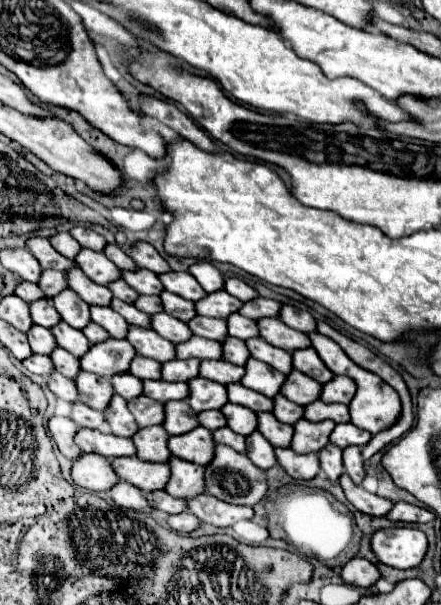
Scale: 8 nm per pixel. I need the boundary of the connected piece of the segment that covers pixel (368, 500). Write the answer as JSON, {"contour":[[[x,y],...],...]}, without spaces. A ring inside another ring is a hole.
{"contour":[[[342,474],[340,486],[344,488],[344,494],[350,500],[350,504],[356,510],[364,512],[364,514],[370,514],[370,516],[386,516],[390,512],[390,508],[394,506],[390,500],[380,498],[376,494],[370,494],[364,488],[356,486],[354,482],[350,482],[350,476],[348,474]]]}

